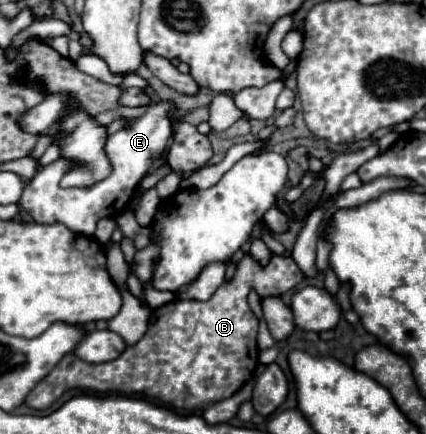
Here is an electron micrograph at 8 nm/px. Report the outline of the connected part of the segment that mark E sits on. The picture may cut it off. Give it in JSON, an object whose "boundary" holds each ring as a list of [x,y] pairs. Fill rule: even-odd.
{"boundary":[[[156,102],[148,106],[148,110],[140,118],[126,122],[124,128],[120,128],[116,134],[108,138],[106,154],[112,164],[112,174],[106,180],[96,182],[90,188],[60,188],[58,186],[60,178],[70,168],[70,164],[66,160],[56,160],[48,164],[46,168],[42,168],[40,172],[36,172],[36,176],[26,184],[24,194],[20,198],[20,206],[26,212],[30,212],[30,216],[38,224],[62,222],[76,234],[92,238],[98,220],[114,218],[128,210],[140,180],[148,174],[152,164],[160,160],[164,152],[168,150],[168,144],[174,134],[172,132],[172,120],[174,120],[172,108],[174,108],[174,102]]]}

